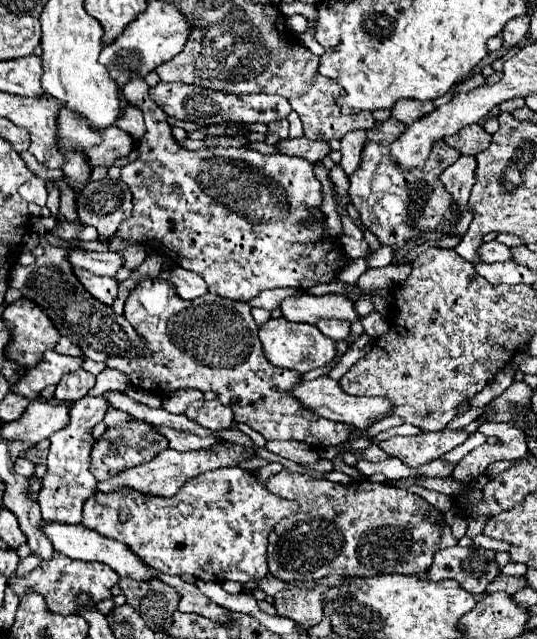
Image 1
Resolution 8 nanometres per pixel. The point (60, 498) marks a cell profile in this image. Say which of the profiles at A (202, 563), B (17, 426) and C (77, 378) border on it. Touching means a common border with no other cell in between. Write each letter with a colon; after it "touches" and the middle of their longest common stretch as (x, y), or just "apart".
A: touches (84, 504)
B: touches (66, 426)
C: touches (80, 398)

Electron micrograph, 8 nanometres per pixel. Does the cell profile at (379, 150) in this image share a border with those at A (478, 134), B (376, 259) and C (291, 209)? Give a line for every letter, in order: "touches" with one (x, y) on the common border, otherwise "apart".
A: touches (452, 147)
B: touches (389, 245)
C: apart

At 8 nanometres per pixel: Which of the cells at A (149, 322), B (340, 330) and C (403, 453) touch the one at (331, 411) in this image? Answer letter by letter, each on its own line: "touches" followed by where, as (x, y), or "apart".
A: touches (316, 412)
B: apart
C: apart

